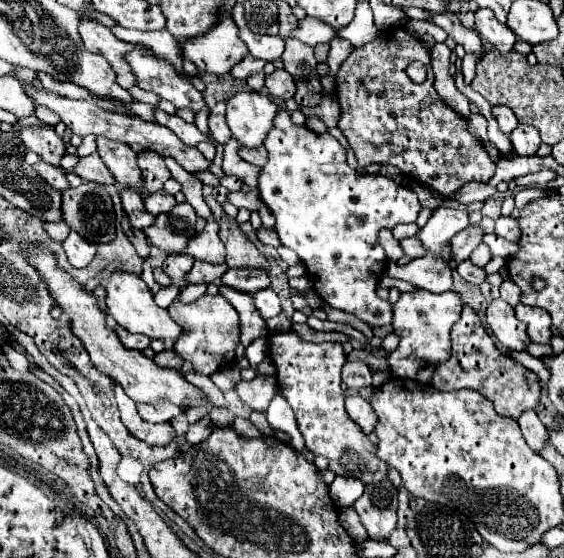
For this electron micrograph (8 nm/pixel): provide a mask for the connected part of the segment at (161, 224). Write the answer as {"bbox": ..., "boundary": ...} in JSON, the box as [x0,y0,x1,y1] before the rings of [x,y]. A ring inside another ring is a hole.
{"bbox":[144,202,196,252],"boundary":[[[184,202],[176,204],[172,212],[156,216],[156,222],[144,230],[150,244],[164,252],[184,252],[190,238],[196,234],[196,210]]]}

